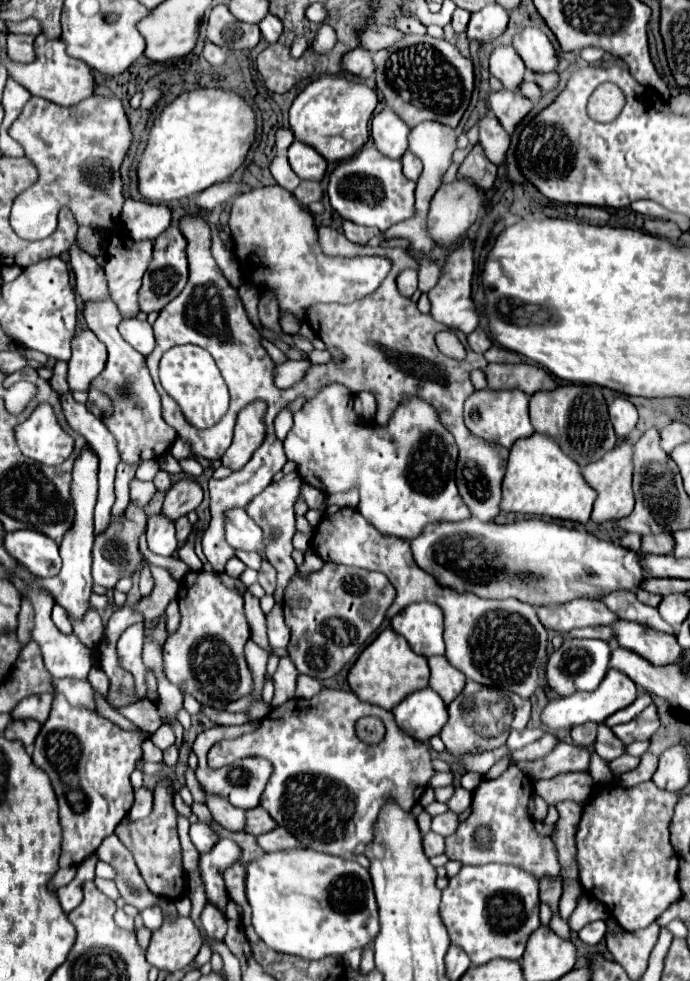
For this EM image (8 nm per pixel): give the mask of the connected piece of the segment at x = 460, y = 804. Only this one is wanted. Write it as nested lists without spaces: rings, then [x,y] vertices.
[[[458,786],[456,792],[454,792],[454,796],[448,802],[448,808],[452,812],[456,812],[456,814],[462,814],[470,806],[470,800],[472,800],[472,792],[468,792],[468,790],[464,790],[464,788]]]

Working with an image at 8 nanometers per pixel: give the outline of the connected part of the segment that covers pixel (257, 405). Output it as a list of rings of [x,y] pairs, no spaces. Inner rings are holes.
[[[254,402],[238,414],[234,428],[234,442],[222,456],[222,466],[230,470],[240,470],[251,458],[264,440],[264,402]]]

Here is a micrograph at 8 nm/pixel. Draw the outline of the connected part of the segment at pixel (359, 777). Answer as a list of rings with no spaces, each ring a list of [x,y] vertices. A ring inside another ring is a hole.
[[[322,688],[316,696],[308,700],[292,698],[282,706],[272,708],[272,712],[264,720],[260,720],[260,726],[254,732],[232,740],[216,742],[208,752],[208,764],[212,768],[220,768],[244,756],[266,756],[274,764],[274,772],[270,776],[270,782],[266,784],[260,806],[264,806],[270,812],[270,816],[280,826],[288,828],[306,848],[342,856],[348,860],[352,860],[356,854],[364,854],[366,844],[372,840],[376,816],[386,798],[392,796],[404,810],[410,810],[416,804],[416,800],[424,794],[430,778],[434,776],[430,748],[402,732],[396,726],[392,712],[374,704],[360,702],[358,696],[352,692],[332,688]],[[362,716],[378,716],[380,720],[384,720],[386,738],[380,744],[368,746],[358,740],[354,724]]]

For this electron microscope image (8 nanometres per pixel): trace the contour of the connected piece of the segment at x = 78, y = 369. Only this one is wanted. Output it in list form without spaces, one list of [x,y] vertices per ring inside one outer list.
[[[92,330],[78,332],[72,340],[72,358],[68,360],[68,386],[72,392],[88,390],[90,382],[104,370],[106,348]]]

